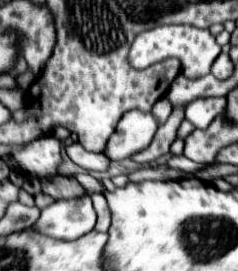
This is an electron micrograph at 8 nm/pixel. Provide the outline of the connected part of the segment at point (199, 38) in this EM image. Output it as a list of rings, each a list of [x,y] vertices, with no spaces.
[[[163,25],[163,27],[155,27],[155,29],[149,29],[149,31],[143,31],[137,35],[137,39],[133,41],[131,51],[129,51],[129,63],[135,69],[143,69],[153,63],[175,57],[181,61],[183,75],[189,79],[195,79],[197,61],[209,61],[209,65],[211,65],[213,51],[221,51],[221,47],[217,45],[215,37],[207,29],[197,29],[197,27],[189,27],[189,25]]]

